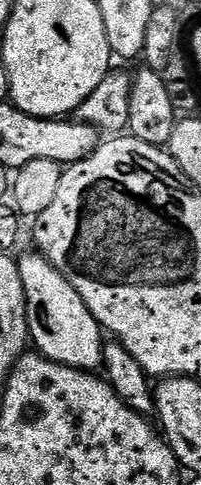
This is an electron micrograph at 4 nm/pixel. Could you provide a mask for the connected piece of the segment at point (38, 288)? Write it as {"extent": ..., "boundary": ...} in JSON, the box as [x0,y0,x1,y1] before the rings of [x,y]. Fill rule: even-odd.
{"extent":[19,252,103,371],"boundary":[[[39,252],[20,255],[19,276],[23,276],[23,292],[27,296],[29,336],[36,353],[76,370],[96,371],[101,366],[103,331],[87,308],[83,296],[71,288],[67,276],[59,272]]]}

